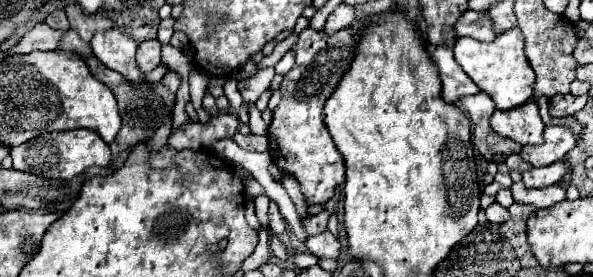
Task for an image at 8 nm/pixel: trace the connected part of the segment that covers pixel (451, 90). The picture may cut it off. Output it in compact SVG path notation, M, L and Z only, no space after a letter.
M436 46L432 52L432 60L438 66L438 74L442 80L442 100L444 102L456 102L460 96L480 92L476 84L468 78L468 74L464 74L462 68L456 64L450 46Z

